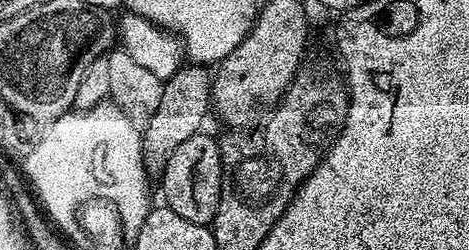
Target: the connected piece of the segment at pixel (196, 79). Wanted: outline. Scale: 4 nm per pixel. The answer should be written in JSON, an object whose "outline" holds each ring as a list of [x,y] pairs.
{"outline":[[[187,63],[163,83],[161,103],[157,103],[157,111],[153,111],[150,117],[146,118],[145,130],[142,132],[145,164],[152,178],[159,179],[173,151],[177,150],[185,139],[189,139],[190,136],[204,128],[203,120],[206,119],[207,113],[209,117],[213,109],[211,78],[212,74],[204,66]]]}

